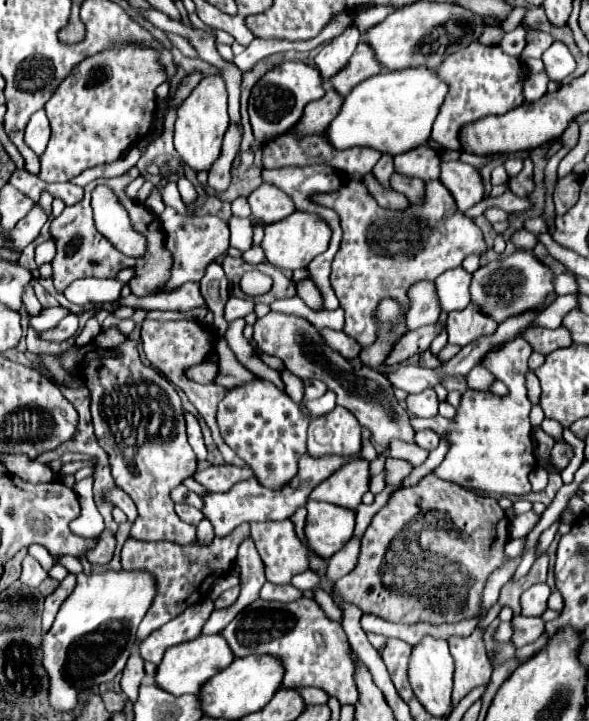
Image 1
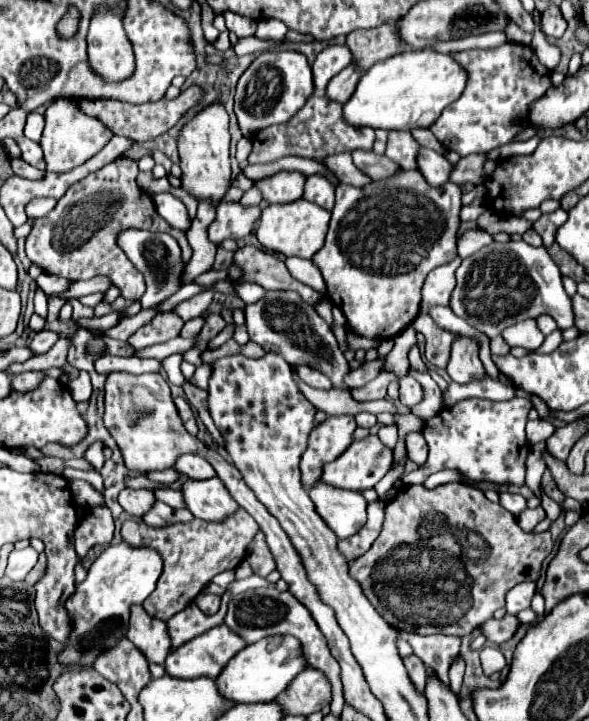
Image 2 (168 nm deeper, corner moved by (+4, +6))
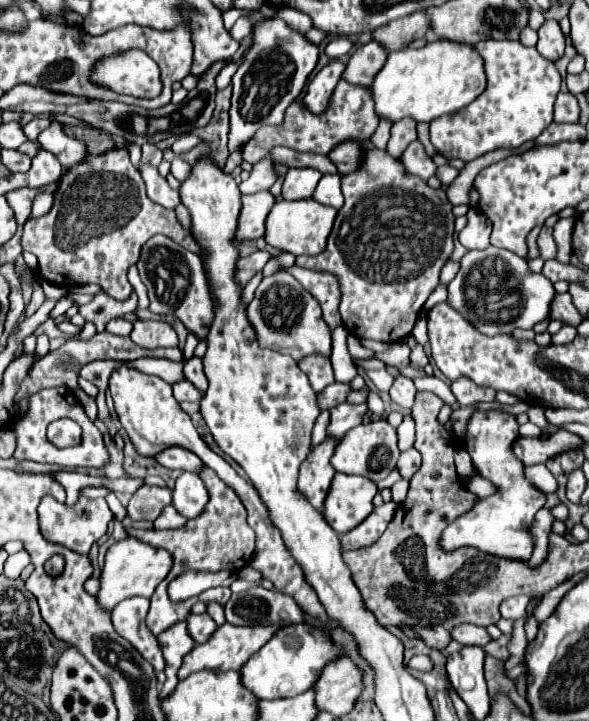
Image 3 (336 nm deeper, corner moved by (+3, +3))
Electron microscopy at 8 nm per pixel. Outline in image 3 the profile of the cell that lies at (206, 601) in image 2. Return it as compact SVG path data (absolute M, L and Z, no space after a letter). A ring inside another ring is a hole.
M208 613L188 615L186 623L188 623L188 631L190 631L190 635L192 635L192 639L196 643L204 643L216 631L216 627L218 627Z

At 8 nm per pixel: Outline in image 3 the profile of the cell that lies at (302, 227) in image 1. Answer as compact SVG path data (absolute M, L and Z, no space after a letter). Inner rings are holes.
M300 199L300 201L280 201L276 203L266 219L266 243L292 253L292 255L318 255L326 249L326 239L330 235L332 223L336 217L336 209L334 207L326 207L320 205L314 199Z

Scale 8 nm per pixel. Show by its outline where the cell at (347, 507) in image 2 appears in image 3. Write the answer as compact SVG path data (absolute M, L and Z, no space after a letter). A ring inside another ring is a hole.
M336 473L324 501L324 517L328 525L344 535L358 527L372 513L376 485L366 477Z

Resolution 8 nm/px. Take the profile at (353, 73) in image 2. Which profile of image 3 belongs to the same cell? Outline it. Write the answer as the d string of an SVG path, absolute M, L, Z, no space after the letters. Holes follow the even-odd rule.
M370 41L354 51L342 73L342 79L352 81L352 85L370 87L376 73L384 67L386 57L388 53L380 45L376 45L376 41Z

